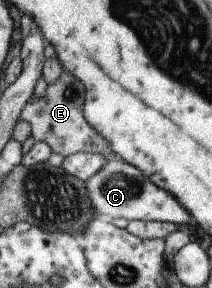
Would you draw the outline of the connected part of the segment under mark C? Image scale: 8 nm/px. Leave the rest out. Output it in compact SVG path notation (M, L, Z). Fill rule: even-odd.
M112 160L102 169L102 172L88 179L86 183L88 183L88 187L85 188L87 199L94 201L94 209L98 211L98 215L107 220L125 218L128 221L174 222L178 225L194 223L190 213L180 205L174 193L158 187L144 171L130 165L128 161Z

